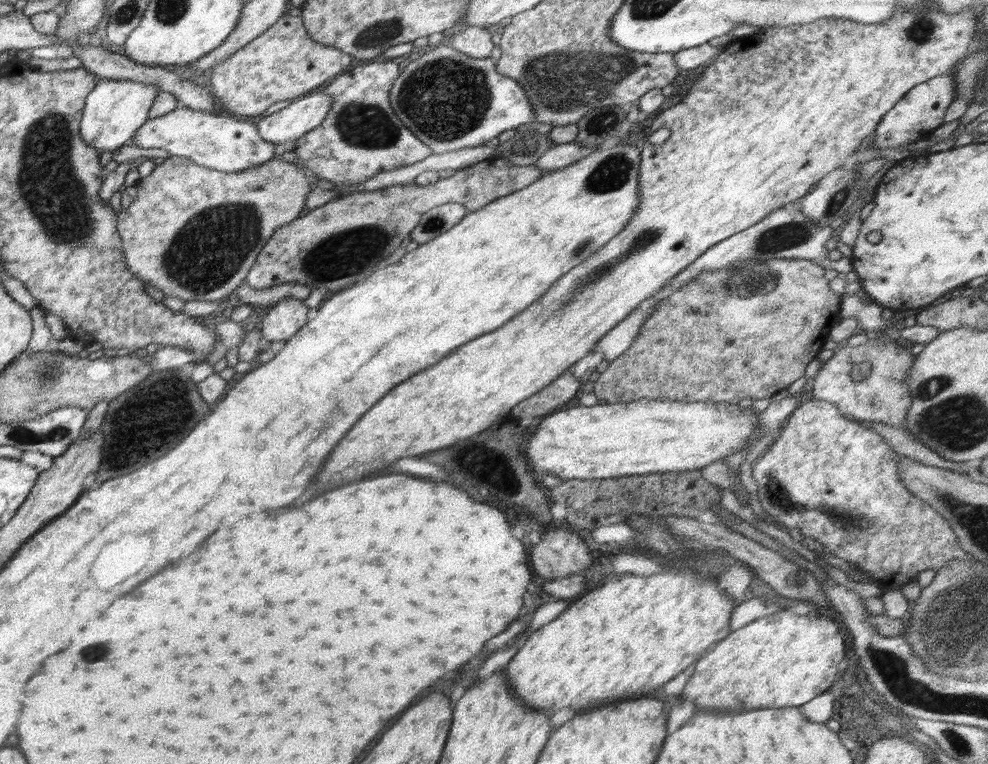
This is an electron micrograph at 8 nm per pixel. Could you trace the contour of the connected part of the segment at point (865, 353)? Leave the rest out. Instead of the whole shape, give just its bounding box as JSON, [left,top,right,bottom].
[813,335,915,429]

